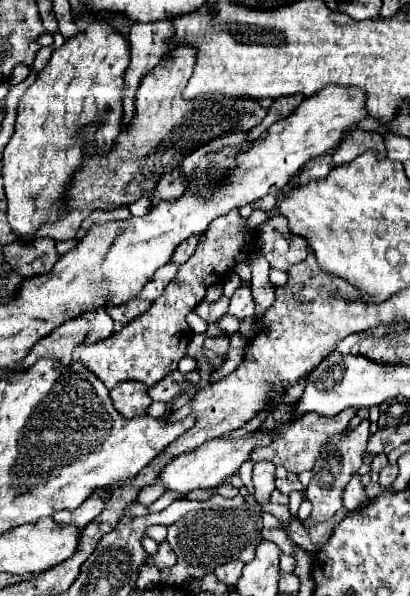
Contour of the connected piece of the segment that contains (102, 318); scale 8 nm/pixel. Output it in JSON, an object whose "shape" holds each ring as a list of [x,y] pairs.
{"shape":[[[106,306],[92,308],[90,312],[78,316],[76,320],[66,320],[54,332],[50,332],[50,336],[38,340],[38,344],[34,344],[34,348],[30,350],[30,356],[26,356],[26,360],[18,362],[16,366],[22,370],[32,366],[40,358],[52,358],[56,362],[66,364],[70,362],[72,350],[78,344],[104,340],[112,336],[112,332],[114,332],[114,322],[108,316]]]}

